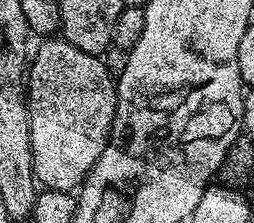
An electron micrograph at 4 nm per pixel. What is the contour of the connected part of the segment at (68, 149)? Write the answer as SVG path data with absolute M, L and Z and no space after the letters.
M49 37L37 52L32 52L31 62L27 67L27 102L29 105L29 140L31 141L31 153L33 154L33 177L42 188L51 191L72 192L80 188L85 178L89 176L89 170L99 161L103 149L109 140L109 131L113 128L113 118L115 117L115 105L117 104L117 88L115 79L111 72L105 67L104 62L98 56L91 53L83 53L83 49L75 49L64 37Z

